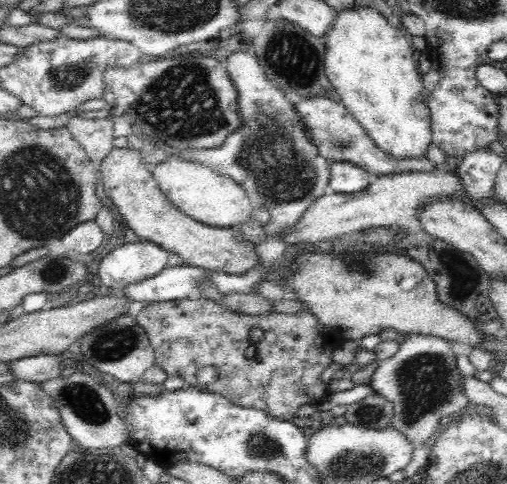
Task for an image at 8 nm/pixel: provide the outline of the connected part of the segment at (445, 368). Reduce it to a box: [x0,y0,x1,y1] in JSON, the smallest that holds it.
[369,334,482,447]

